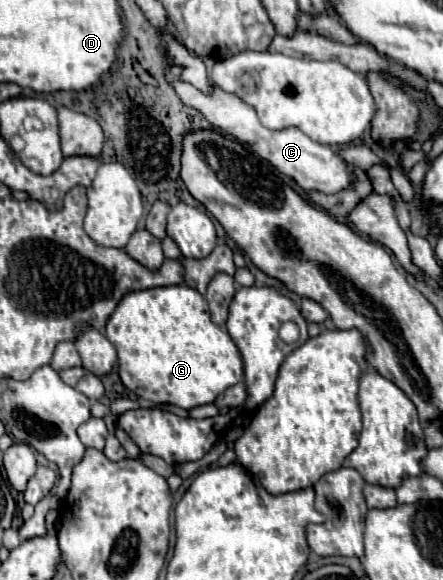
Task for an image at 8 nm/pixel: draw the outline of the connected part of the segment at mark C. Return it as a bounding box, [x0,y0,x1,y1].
[166,65,356,195]

